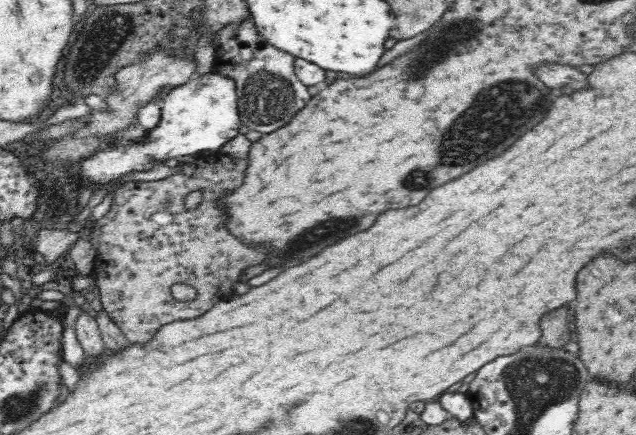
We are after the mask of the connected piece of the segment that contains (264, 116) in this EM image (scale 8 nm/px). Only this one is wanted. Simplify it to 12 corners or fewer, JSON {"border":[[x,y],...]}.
{"border":[[252,18],[218,34],[241,124],[270,134],[313,96]]}

